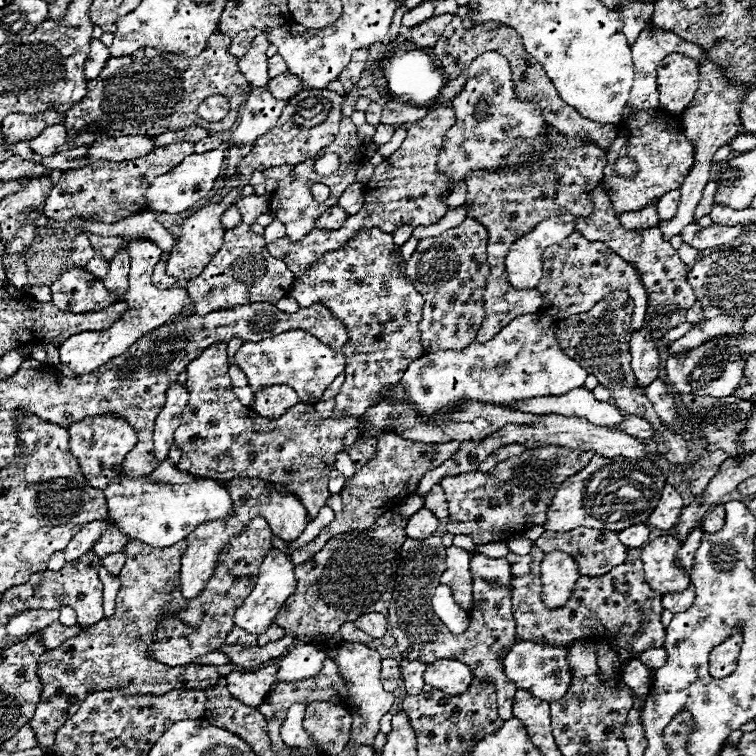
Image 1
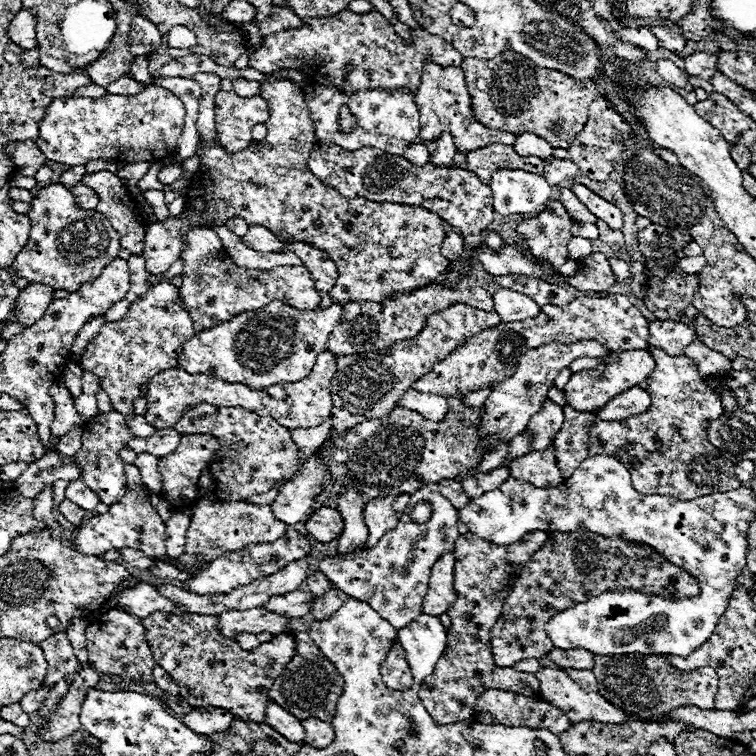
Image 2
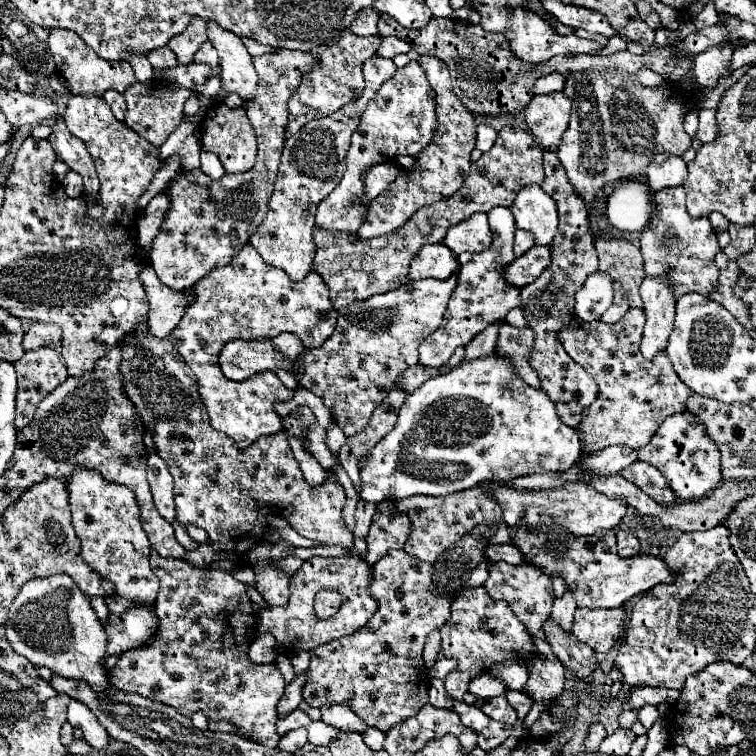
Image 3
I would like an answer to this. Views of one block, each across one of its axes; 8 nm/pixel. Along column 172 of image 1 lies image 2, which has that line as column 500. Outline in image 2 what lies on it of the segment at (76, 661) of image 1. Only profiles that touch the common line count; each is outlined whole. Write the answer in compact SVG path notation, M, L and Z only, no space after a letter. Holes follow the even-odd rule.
M472 532L458 536L454 548L456 600L446 610L452 620L452 626L448 628L448 646L434 672L426 676L420 686L420 700L438 724L470 720L474 716L476 698L486 692L486 688L502 688L530 698L538 694L540 686L534 674L518 672L514 668L498 668L494 664L490 650L490 630L498 620L502 604L508 596L508 590L500 588L512 588L516 576L522 572L522 566L546 540L546 532L528 532L514 544L498 546L474 536Z

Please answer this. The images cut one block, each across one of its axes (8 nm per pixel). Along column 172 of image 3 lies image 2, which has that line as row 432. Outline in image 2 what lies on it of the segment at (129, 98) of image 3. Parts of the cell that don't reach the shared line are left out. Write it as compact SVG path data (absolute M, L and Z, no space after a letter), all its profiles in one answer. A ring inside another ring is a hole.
M104 412L104 414L90 418L88 422L84 422L82 448L74 458L78 458L78 462L84 468L84 472L82 472L84 484L92 492L96 492L96 496L104 504L114 504L118 498L124 496L126 476L124 476L124 464L118 456L118 450L122 450L126 446L126 442L132 438L134 436L128 428L128 422L126 422L124 414L120 414L120 412Z

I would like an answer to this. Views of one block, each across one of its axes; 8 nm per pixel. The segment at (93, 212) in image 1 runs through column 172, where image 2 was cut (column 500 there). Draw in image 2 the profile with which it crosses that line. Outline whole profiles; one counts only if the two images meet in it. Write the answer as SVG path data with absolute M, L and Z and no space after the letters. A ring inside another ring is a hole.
M488 144L466 154L466 168L474 172L484 184L490 184L490 176L498 168L518 168L534 174L542 174L542 160L536 156L520 156L514 146Z

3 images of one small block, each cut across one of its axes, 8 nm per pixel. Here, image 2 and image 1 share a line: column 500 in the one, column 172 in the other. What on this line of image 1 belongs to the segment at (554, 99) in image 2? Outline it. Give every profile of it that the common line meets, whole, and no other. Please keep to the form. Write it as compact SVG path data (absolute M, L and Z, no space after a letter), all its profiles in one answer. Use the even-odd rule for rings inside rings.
M214 34L208 42L208 46L202 50L196 58L186 56L170 56L170 52L158 52L156 48L140 48L138 52L130 56L110 58L106 66L102 68L100 76L96 80L88 82L88 94L80 104L70 108L66 112L66 130L70 136L78 136L82 128L108 128L108 130L124 130L124 134L138 132L138 136L158 136L158 132L168 132L174 128L186 128L186 126L206 126L210 132L222 132L234 126L240 104L246 100L246 94L252 90L246 78L238 72L238 58L230 56L230 38L224 34ZM212 94L222 94L230 100L230 112L220 122L206 122L198 116L196 108L200 102L210 98Z

